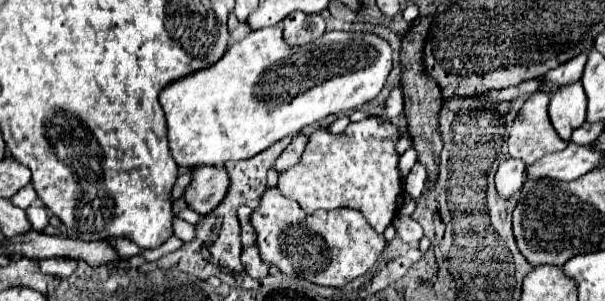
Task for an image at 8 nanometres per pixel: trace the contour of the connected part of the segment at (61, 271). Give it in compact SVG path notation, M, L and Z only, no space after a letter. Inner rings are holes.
M44 258L40 260L40 270L56 278L70 278L76 270L76 262L70 258Z

